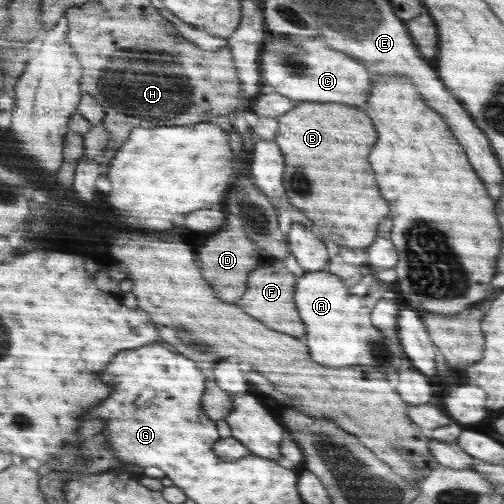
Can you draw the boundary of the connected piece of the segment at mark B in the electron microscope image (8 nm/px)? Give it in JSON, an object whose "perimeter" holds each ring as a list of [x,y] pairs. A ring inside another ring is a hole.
{"perimeter":[[[314,101],[300,102],[292,112],[286,112],[276,117],[278,121],[278,132],[275,135],[275,142],[284,152],[284,190],[288,200],[304,210],[304,214],[320,226],[322,234],[330,236],[334,242],[344,246],[343,251],[357,248],[368,248],[376,238],[376,228],[380,220],[388,216],[388,204],[378,192],[378,186],[374,182],[374,174],[370,170],[370,164],[366,156],[370,154],[374,142],[378,140],[378,134],[372,126],[372,120],[346,104],[316,104]]]}

